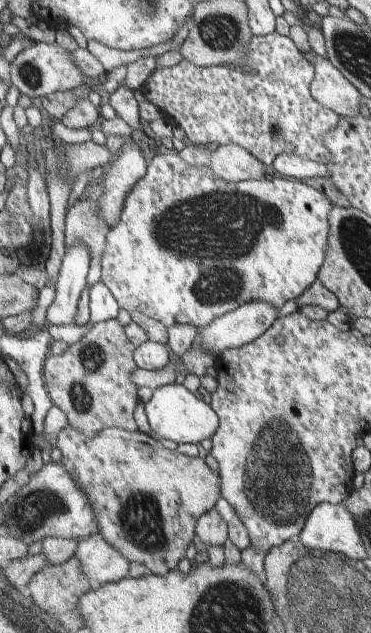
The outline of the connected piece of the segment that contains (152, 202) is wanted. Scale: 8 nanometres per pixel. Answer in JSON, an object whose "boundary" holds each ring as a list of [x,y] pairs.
{"boundary":[[[157,149],[149,160],[147,175],[137,181],[133,191],[127,195],[121,221],[107,235],[107,251],[103,253],[101,265],[103,265],[102,279],[107,281],[109,289],[117,298],[120,308],[130,313],[142,313],[164,325],[167,329],[175,325],[194,325],[199,331],[209,327],[217,319],[230,311],[251,301],[265,301],[275,307],[283,307],[291,300],[297,300],[305,291],[314,285],[325,265],[327,249],[329,249],[329,234],[331,227],[331,201],[326,195],[316,191],[313,187],[304,183],[303,179],[282,177],[273,173],[271,179],[261,181],[230,182],[213,173],[209,167],[195,167],[181,157],[179,152],[173,149],[166,151]]]}

